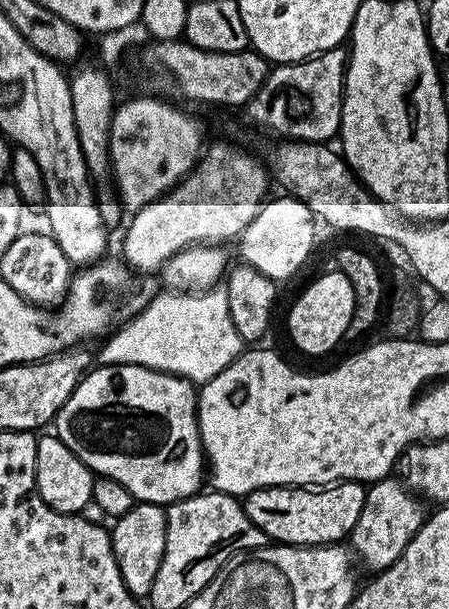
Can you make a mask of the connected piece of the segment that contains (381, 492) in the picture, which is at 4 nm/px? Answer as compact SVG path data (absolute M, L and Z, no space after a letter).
M395 476L371 482L364 491L362 515L358 515L358 523L350 534L350 549L359 564L361 561L371 571L389 569L400 558L402 551L406 551L406 543L410 543L410 539L414 539L416 532L424 526L426 512L423 507L421 498L409 493L403 481Z

